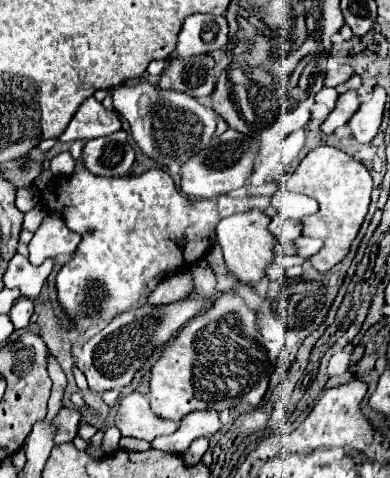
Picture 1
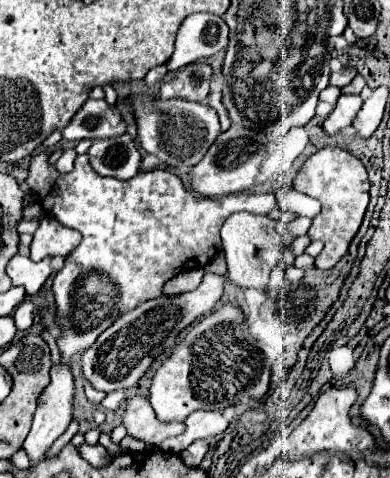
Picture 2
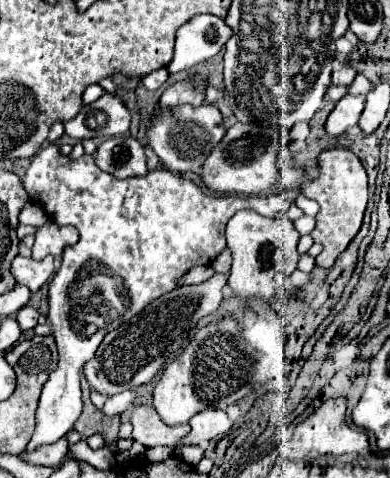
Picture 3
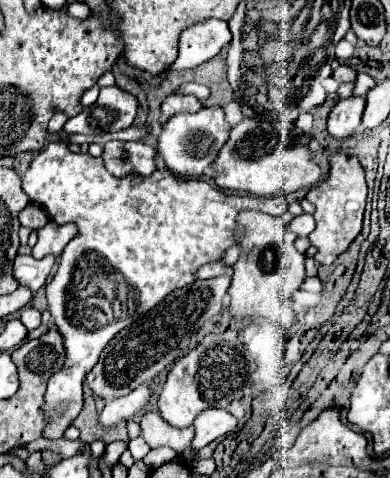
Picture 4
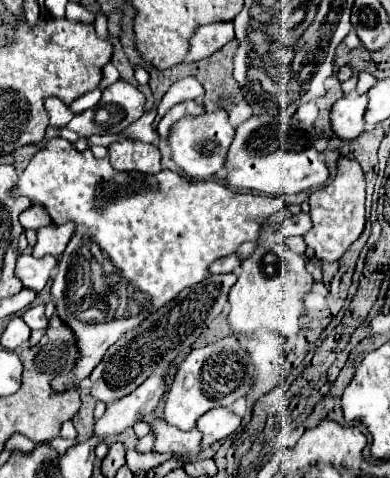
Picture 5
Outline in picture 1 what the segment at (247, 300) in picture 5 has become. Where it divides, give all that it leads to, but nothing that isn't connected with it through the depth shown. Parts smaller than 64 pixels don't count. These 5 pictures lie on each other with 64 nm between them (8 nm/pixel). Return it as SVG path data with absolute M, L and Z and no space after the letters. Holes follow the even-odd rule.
M248 210L226 216L216 226L216 242L222 246L226 266L242 282L258 282L264 276L264 268L274 260L272 248L276 244L276 238L268 232L268 224L270 218L264 212Z

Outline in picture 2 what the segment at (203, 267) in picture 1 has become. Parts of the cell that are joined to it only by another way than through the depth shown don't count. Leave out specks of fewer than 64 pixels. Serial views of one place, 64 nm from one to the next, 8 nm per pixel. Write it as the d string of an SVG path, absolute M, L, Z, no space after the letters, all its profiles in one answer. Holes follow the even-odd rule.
M204 274L200 286L192 292L172 296L172 298L160 296L136 306L126 314L120 314L116 322L96 338L96 344L92 344L88 350L82 352L80 366L82 366L84 378L96 390L102 390L102 392L126 390L136 386L136 382L150 368L152 360L156 360L158 354L172 350L178 344L182 332L198 316L210 314L214 310L214 306L222 296L222 282L224 278L218 274Z

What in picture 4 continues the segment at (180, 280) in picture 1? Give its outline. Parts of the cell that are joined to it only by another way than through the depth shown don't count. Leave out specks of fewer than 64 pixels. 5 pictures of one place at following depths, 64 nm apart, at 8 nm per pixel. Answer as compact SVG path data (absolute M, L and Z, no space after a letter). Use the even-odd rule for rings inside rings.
M210 262L210 264L204 264L198 272L196 272L196 278L198 280L208 280L208 278L214 278L214 276L222 276L222 274L228 274L230 268L224 266L222 262Z

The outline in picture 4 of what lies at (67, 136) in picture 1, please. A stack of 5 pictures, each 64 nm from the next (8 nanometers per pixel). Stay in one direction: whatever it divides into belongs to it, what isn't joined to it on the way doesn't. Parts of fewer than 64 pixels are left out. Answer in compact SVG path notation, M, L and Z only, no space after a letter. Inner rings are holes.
M118 86L100 88L100 96L92 106L82 108L82 112L64 124L68 134L100 136L108 132L126 130L136 118L136 98Z

